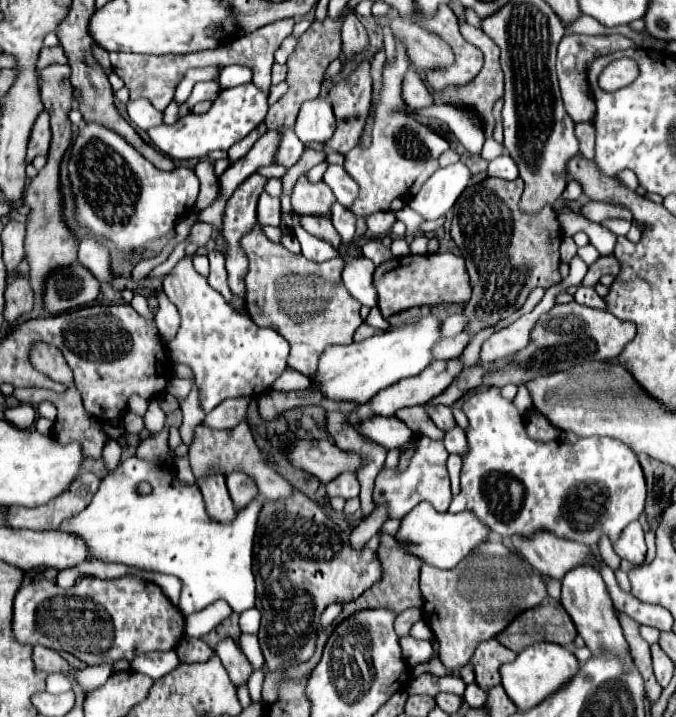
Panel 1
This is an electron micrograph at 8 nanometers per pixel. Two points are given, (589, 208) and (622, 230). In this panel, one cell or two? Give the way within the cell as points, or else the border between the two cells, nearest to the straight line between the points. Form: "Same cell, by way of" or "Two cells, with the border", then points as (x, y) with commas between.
Two cells, with the border (601, 224), (603, 221), (612, 218), (633, 221)

